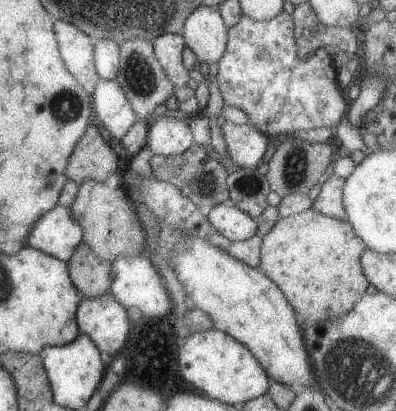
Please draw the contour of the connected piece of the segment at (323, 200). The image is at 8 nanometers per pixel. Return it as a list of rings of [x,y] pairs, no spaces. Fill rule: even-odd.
[[[328,174],[322,182],[322,189],[313,203],[312,208],[323,215],[348,221],[348,215],[343,205],[343,188],[345,180],[338,175]]]

